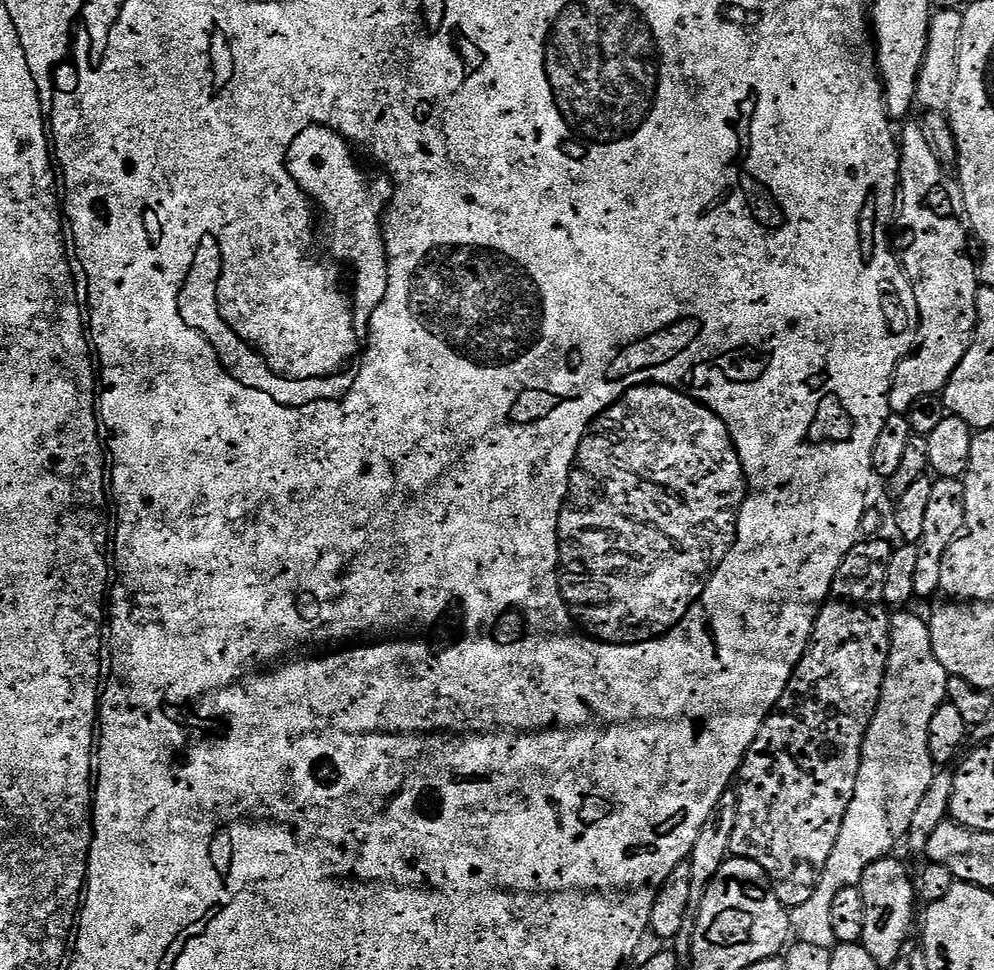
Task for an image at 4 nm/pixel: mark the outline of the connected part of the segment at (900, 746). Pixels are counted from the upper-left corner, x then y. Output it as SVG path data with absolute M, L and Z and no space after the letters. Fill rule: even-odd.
M896 610L890 616L888 668L884 671L884 685L880 691L876 713L864 739L858 782L854 786L854 798L846 810L846 818L842 822L838 842L834 842L834 850L830 850L830 858L810 894L810 902L802 902L802 906L793 908L790 912L791 931L795 939L802 944L830 949L836 947L834 930L830 927L830 902L834 902L834 894L838 894L838 890L857 887L866 866L891 857L895 853L892 851L895 850L899 840L901 843L907 837L910 822L914 818L914 810L918 807L918 802L922 802L934 775L934 765L930 758L930 746L926 742L926 734L930 730L930 718L934 718L940 705L945 703L950 677L942 666L942 662L934 658L927 619L923 615L915 616L908 611L912 610Z

